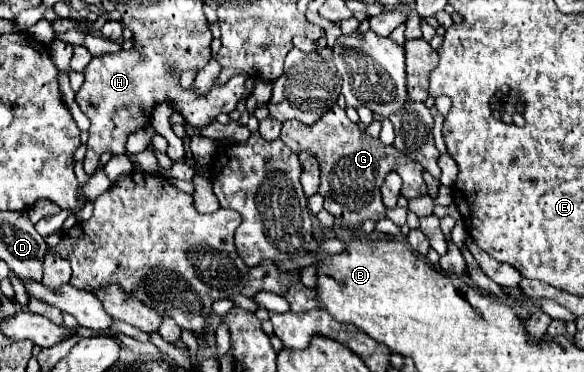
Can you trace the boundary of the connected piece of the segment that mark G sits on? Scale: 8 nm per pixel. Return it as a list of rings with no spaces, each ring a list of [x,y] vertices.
[[[337,104],[329,108],[313,126],[299,120],[283,122],[281,140],[295,152],[309,152],[319,160],[321,166],[321,186],[319,194],[325,198],[325,210],[331,212],[341,224],[355,228],[365,220],[385,218],[385,206],[381,202],[381,184],[389,172],[397,172],[403,178],[403,196],[407,200],[427,196],[427,184],[423,180],[423,168],[407,158],[395,146],[383,146],[381,140],[367,136],[363,130],[351,122],[343,108]]]

